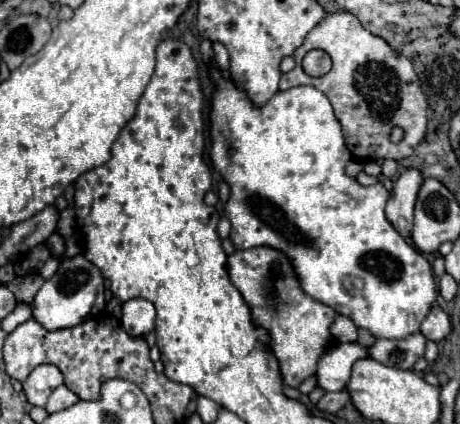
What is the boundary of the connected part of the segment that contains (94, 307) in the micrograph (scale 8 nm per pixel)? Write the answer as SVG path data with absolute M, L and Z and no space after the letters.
M53 233L47 239L47 245L49 245L51 253L55 257L59 257L61 263L59 263L59 269L55 271L55 275L51 279L47 279L43 283L43 287L37 291L37 295L31 303L33 319L39 321L39 325L43 325L47 331L75 327L75 325L83 323L89 315L95 315L97 311L101 311L105 307L103 275L83 255L75 255L71 259L65 257L65 243L61 239L57 239L57 233Z

